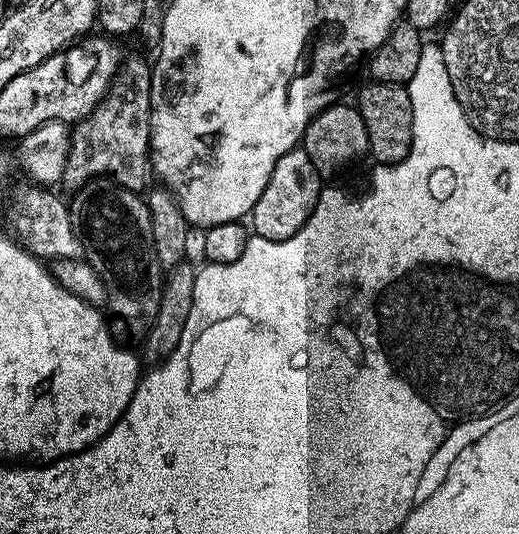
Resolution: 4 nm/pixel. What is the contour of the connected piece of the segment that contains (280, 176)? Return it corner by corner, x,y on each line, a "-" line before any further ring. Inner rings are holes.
303,147
287,151
287,155
283,155
279,163
275,163
275,171
271,171
271,179
267,179
267,187
263,187
263,195
259,195
255,203
251,214
252,232
272,241
282,241
295,235
312,215
322,188
323,178
315,171
311,155
307,155

